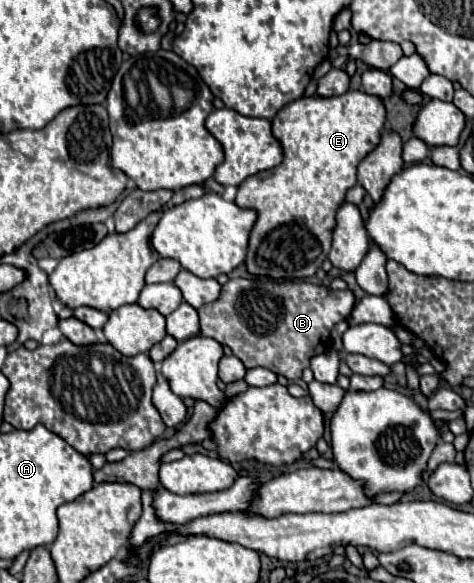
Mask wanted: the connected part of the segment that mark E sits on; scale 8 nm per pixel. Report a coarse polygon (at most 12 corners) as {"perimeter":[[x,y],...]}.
{"perimeter":[[332,69],[272,119],[284,159],[234,199],[250,275],[306,279],[378,145],[378,97]]}

